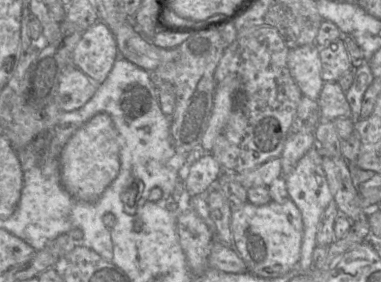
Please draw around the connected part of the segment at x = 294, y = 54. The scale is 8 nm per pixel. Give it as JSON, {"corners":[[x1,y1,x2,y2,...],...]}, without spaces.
{"corners":[[316,44,289,49,287,65,303,96,318,100,323,88,319,47]]}

